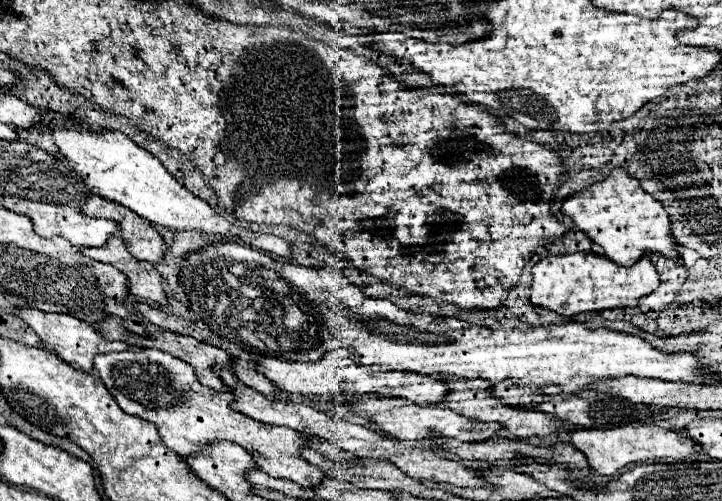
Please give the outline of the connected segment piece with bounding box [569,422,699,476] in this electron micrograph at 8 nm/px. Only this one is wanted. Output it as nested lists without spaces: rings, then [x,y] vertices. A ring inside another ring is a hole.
[[[635,422],[635,424],[625,424],[625,426],[617,426],[617,428],[609,428],[609,430],[575,428],[569,434],[571,434],[571,442],[575,444],[575,448],[581,450],[585,454],[585,458],[589,460],[591,468],[603,476],[613,476],[619,468],[625,468],[631,462],[647,462],[647,460],[657,462],[663,458],[685,460],[687,456],[695,454],[699,450],[699,446],[691,438],[681,436],[679,432],[665,430],[657,424]]]

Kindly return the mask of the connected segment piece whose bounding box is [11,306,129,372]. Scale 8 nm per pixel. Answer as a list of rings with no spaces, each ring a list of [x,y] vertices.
[[[25,306],[25,308],[13,308],[11,314],[17,316],[17,318],[21,318],[41,338],[41,342],[45,344],[47,350],[55,352],[59,358],[67,360],[71,366],[77,366],[77,368],[81,368],[85,372],[89,372],[93,368],[95,354],[129,348],[127,344],[121,344],[117,340],[105,340],[99,332],[93,330],[93,326],[89,326],[87,322],[81,322],[81,320],[69,316],[69,314],[49,314],[49,312],[37,310],[37,308],[29,308],[29,306]]]

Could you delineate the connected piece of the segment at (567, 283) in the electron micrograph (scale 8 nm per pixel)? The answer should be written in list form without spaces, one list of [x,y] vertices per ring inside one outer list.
[[[575,252],[567,256],[547,256],[533,266],[531,284],[531,304],[557,312],[565,318],[583,312],[603,312],[611,308],[637,306],[637,300],[649,296],[659,286],[659,274],[651,264],[649,256],[643,256],[633,266],[625,268],[615,264],[605,256],[593,252]]]

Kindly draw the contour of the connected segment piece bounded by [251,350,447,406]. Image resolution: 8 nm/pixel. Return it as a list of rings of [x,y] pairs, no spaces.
[[[343,350],[327,352],[319,362],[285,362],[279,358],[251,356],[267,380],[271,380],[277,390],[287,394],[333,394],[333,396],[379,396],[379,398],[407,398],[413,404],[433,404],[441,402],[447,394],[447,384],[439,376],[403,374],[403,372],[371,372],[355,364],[347,364]]]

